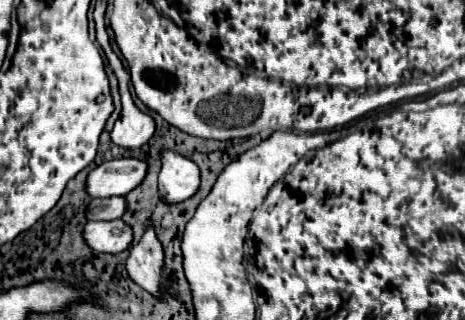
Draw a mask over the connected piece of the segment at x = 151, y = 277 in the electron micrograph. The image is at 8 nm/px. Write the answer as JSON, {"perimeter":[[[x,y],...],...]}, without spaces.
{"perimeter":[[[149,226],[141,240],[131,248],[129,258],[125,262],[129,278],[143,290],[147,290],[155,298],[163,298],[163,264],[165,252],[161,248],[159,238],[155,236],[153,226]]]}

